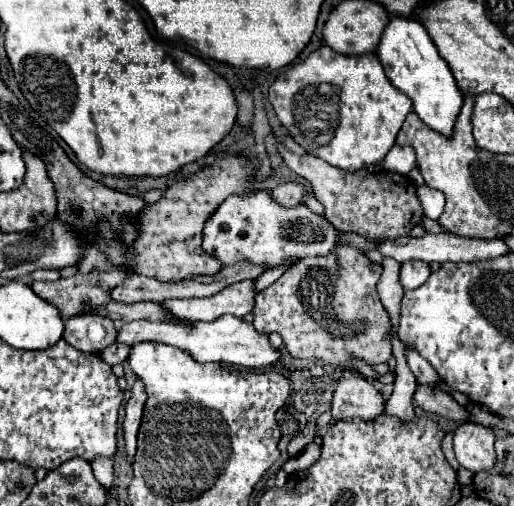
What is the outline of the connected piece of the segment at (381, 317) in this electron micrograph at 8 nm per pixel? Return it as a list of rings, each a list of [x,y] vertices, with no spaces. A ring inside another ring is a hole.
[[[338,246],[326,256],[306,256],[288,268],[272,286],[258,292],[254,306],[254,328],[262,334],[278,332],[284,338],[286,350],[294,358],[318,358],[340,368],[352,368],[350,356],[358,356],[366,364],[388,362],[392,356],[392,344],[386,334],[390,328],[390,318],[376,292],[380,274],[382,266],[370,262],[366,252],[354,246]]]

